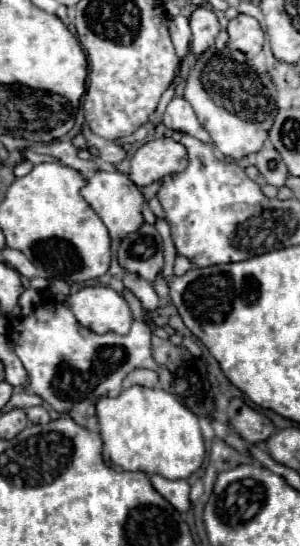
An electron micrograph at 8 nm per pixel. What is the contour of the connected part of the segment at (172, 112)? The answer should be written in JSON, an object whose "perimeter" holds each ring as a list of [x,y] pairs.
{"perimeter":[[[174,96],[172,102],[168,104],[164,118],[162,118],[164,126],[170,130],[182,130],[194,138],[200,138],[204,142],[210,142],[208,134],[204,134],[202,124],[198,122],[192,106],[182,98],[182,96]]]}

